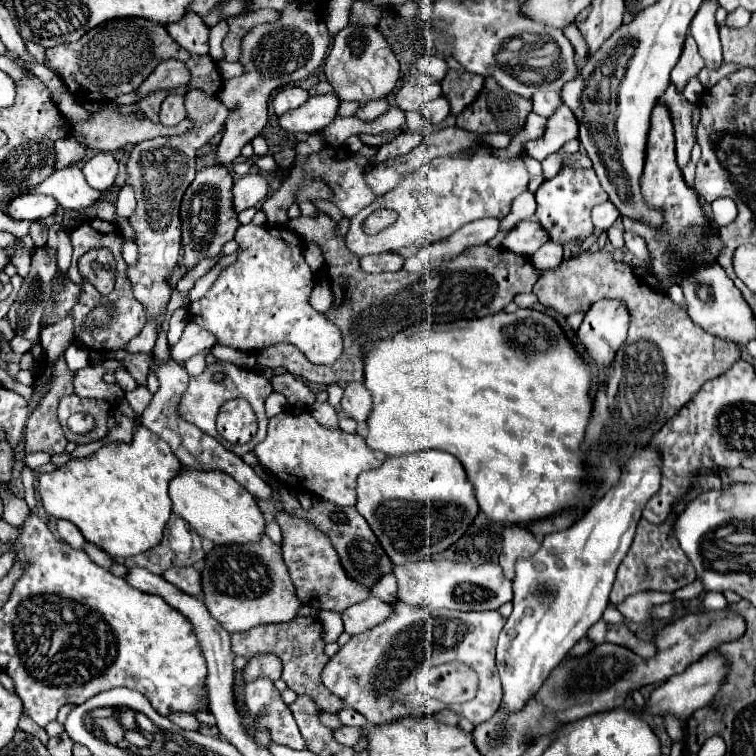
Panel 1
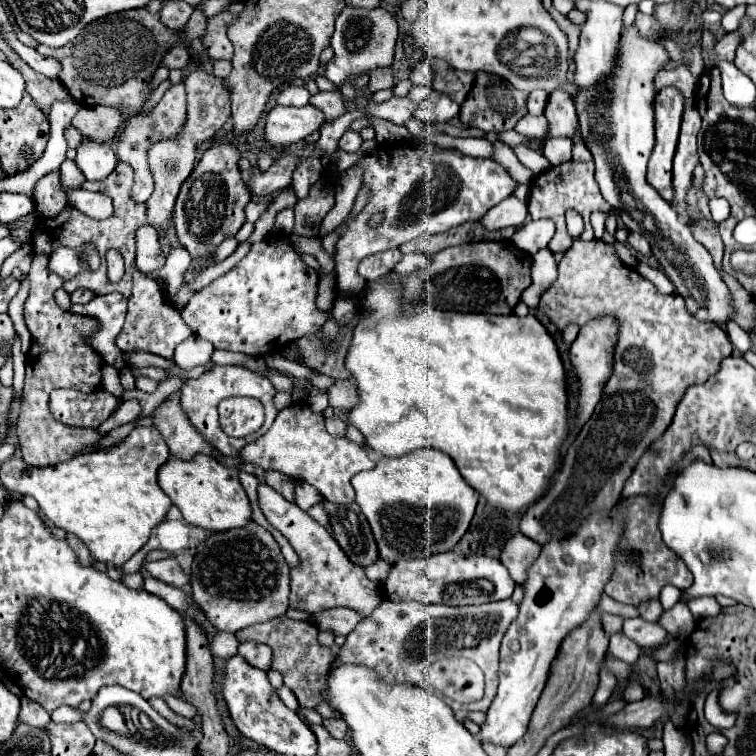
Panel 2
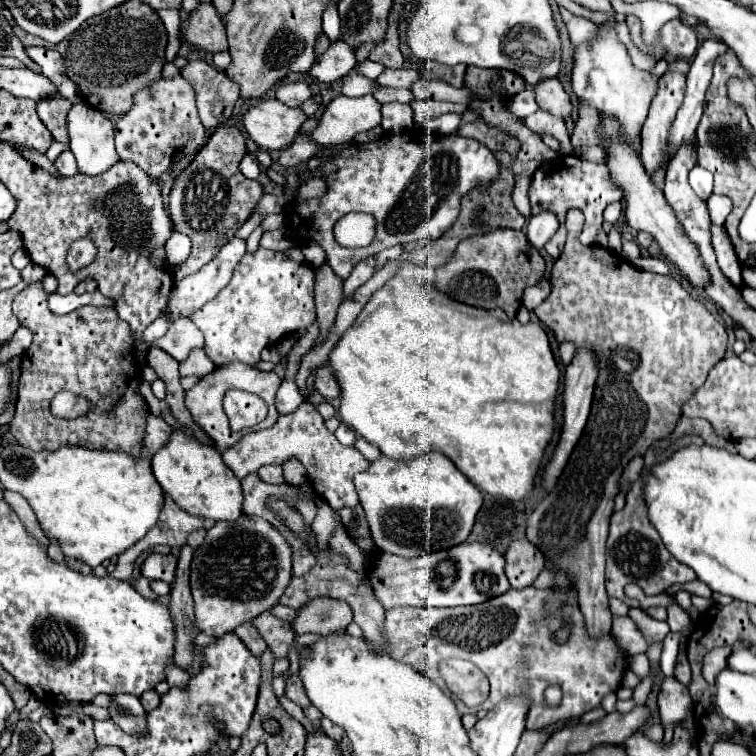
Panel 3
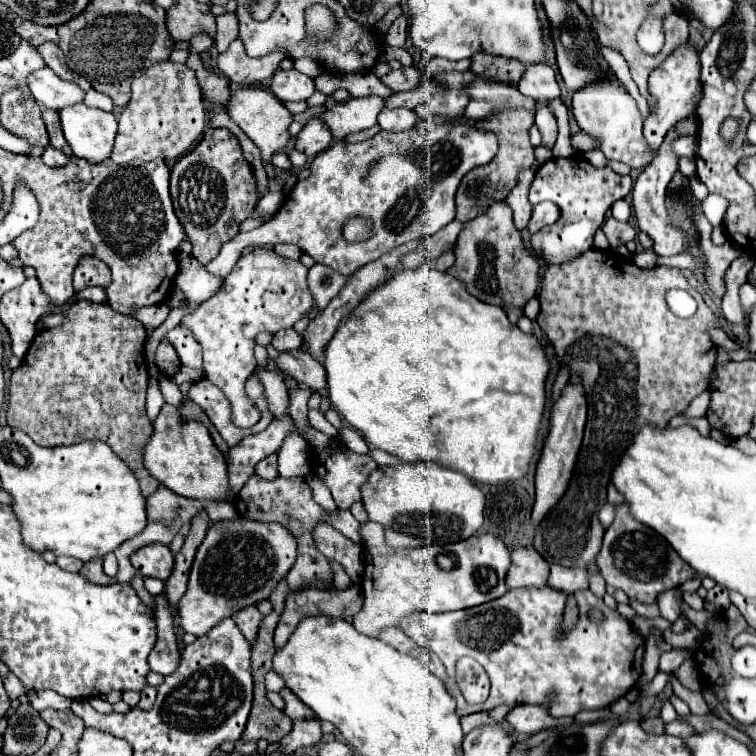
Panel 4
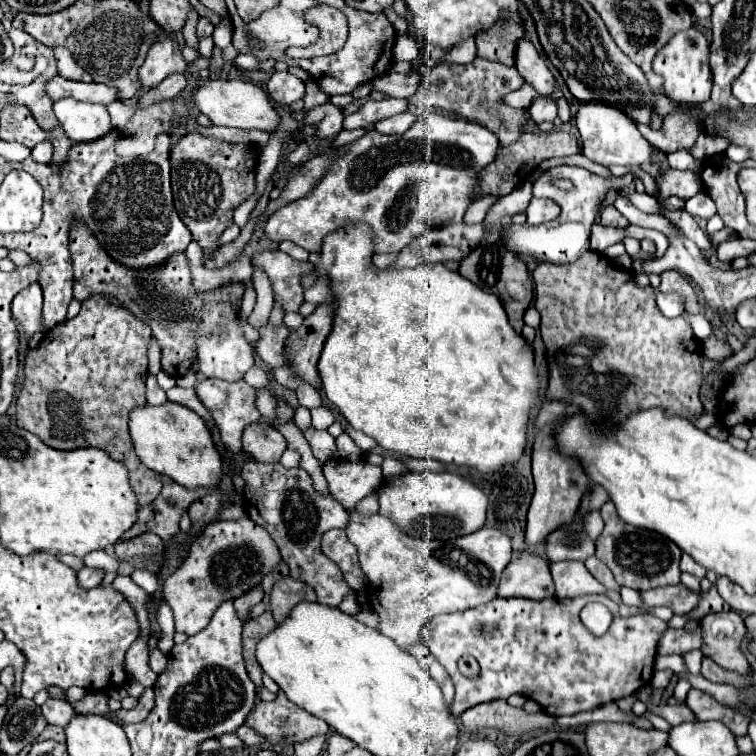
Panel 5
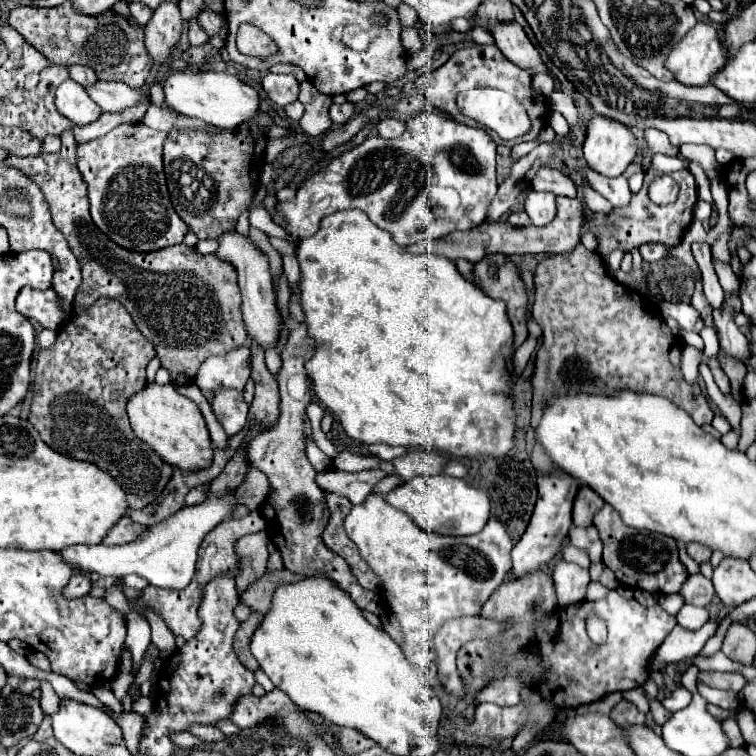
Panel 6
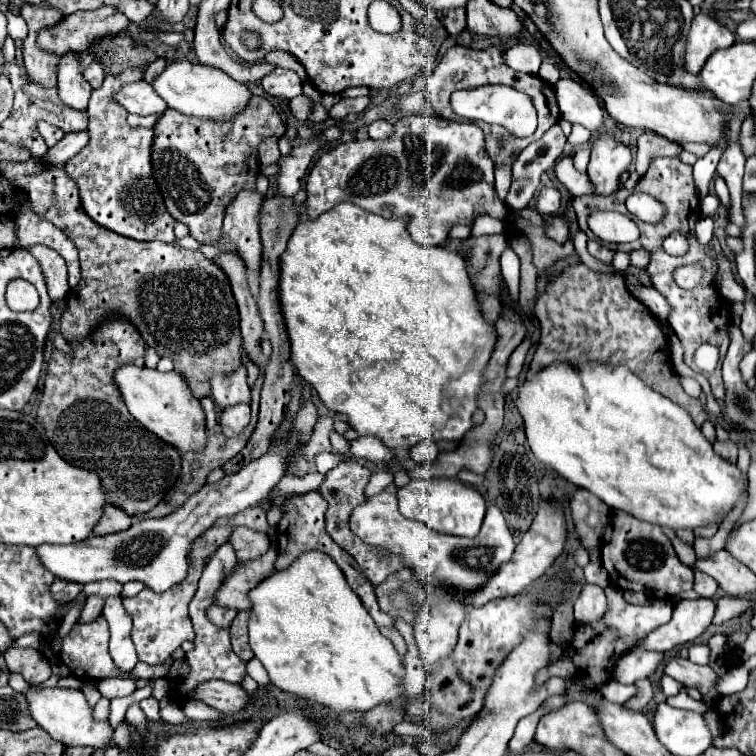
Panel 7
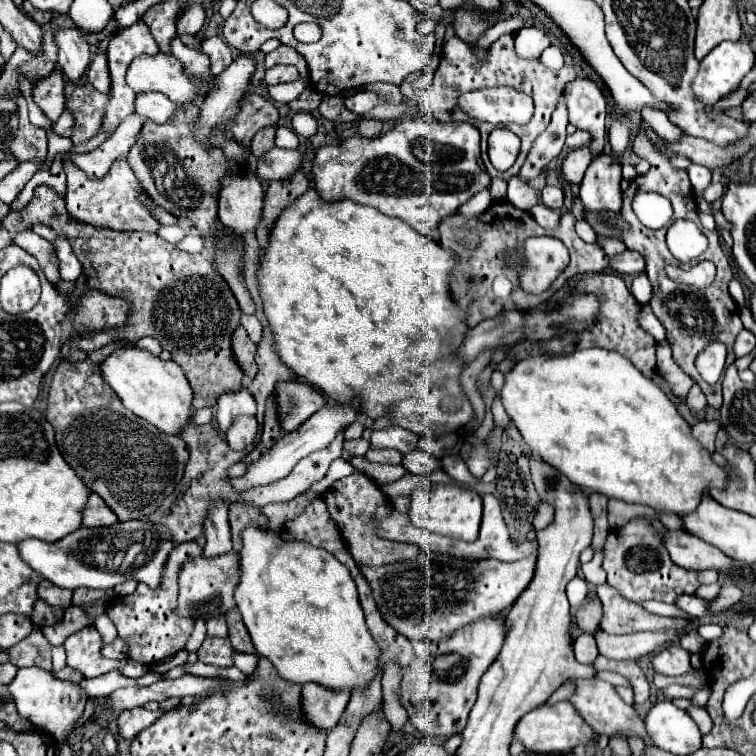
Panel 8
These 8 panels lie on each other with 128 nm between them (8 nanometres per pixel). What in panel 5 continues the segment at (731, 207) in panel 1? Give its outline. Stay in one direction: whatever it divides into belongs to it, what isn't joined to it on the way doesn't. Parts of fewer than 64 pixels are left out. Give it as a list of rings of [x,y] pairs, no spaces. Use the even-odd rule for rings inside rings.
[[[698,192],[690,200],[686,200],[686,212],[692,216],[700,216],[704,220],[710,220],[716,214],[716,204],[706,192]]]

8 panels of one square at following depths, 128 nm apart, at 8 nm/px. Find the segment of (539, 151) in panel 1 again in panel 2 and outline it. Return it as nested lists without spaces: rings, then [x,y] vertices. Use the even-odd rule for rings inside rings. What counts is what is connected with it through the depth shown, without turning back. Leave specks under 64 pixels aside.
[[[562,90],[550,94],[546,120],[548,120],[548,134],[544,138],[538,138],[540,144],[544,144],[548,138],[558,138],[558,136],[572,138],[576,134],[578,118],[576,118],[576,110],[574,110],[570,94]],[[516,130],[500,132],[498,138],[500,138],[500,142],[504,142],[504,144],[508,144],[508,146],[520,146],[520,144],[526,146],[526,144],[528,144],[528,138],[524,138],[522,134],[516,134]]]

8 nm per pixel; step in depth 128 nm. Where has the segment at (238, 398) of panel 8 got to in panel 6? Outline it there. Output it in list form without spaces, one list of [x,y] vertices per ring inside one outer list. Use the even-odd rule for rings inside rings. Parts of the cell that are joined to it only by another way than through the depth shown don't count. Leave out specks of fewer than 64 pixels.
[[[240,346],[222,356],[206,358],[196,374],[196,384],[200,390],[210,392],[222,386],[244,390],[248,378],[250,378],[250,350],[246,346]]]

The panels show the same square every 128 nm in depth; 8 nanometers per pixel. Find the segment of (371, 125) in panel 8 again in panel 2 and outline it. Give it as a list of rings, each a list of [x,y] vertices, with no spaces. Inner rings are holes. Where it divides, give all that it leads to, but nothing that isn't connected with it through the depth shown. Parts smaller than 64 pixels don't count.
[[[408,96],[404,98],[390,98],[388,102],[376,104],[376,102],[368,102],[366,104],[366,114],[368,116],[376,116],[376,118],[384,118],[396,124],[404,124],[408,118],[412,118],[416,110],[416,102],[412,102]]]

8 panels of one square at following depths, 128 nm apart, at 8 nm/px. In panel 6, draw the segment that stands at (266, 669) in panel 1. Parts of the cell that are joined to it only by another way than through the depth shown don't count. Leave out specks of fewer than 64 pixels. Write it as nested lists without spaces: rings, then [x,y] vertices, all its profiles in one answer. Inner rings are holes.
[[[256,532],[250,536],[244,536],[236,544],[236,552],[240,556],[240,572],[236,578],[238,594],[248,590],[260,576],[266,572],[266,560],[268,560],[268,534]]]

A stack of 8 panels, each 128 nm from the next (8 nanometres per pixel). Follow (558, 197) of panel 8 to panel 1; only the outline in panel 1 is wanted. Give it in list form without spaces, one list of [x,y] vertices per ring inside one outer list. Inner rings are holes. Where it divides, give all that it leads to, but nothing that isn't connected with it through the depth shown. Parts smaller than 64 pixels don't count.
[[[524,220],[506,234],[506,238],[502,240],[502,248],[514,254],[532,256],[546,240],[548,240],[548,232],[536,220]]]

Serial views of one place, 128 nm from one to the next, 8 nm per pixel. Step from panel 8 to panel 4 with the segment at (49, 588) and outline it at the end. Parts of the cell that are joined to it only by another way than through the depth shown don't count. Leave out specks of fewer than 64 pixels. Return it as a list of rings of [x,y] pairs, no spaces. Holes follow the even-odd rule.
[[[102,558],[100,560],[92,560],[92,564],[84,564],[82,570],[80,570],[80,574],[84,578],[88,578],[90,582],[94,582],[94,584],[112,584],[112,582],[116,582],[114,578],[108,578],[102,572]]]

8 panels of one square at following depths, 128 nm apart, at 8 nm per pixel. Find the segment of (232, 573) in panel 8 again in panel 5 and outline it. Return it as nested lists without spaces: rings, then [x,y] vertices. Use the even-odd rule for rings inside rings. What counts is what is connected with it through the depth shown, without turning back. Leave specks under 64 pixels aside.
[[[290,576],[278,580],[272,588],[270,594],[270,606],[272,606],[272,614],[276,624],[280,626],[284,622],[284,618],[290,614],[290,610],[298,604],[298,602],[316,602],[316,592],[314,588],[308,588],[308,584],[300,584],[296,580],[292,580]]]

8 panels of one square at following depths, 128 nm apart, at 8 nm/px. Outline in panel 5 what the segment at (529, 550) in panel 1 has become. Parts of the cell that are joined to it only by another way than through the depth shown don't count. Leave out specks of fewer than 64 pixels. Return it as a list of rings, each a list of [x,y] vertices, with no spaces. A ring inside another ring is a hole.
[[[520,552],[502,572],[498,596],[524,596],[544,600],[554,596],[554,584],[548,562],[534,552]]]

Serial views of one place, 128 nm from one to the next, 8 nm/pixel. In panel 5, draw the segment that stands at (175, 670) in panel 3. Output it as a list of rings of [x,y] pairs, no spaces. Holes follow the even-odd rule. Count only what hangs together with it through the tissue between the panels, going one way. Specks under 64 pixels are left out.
[[[158,648],[150,650],[150,668],[152,668],[156,674],[160,674],[160,672],[166,668],[166,662],[168,662],[168,658],[166,658],[164,652],[160,652]]]

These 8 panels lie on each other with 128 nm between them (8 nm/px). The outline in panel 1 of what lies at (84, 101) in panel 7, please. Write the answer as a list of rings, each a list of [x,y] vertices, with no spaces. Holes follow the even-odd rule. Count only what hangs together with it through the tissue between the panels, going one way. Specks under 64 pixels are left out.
[[[100,152],[84,164],[82,172],[86,176],[88,186],[92,186],[94,190],[100,190],[100,192],[108,192],[110,186],[114,186],[114,180],[118,174],[118,162],[114,160],[112,154]]]

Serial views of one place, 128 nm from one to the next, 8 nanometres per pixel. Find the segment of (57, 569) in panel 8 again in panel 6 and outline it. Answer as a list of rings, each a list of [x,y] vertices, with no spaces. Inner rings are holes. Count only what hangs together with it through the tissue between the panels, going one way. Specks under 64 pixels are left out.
[[[228,494],[222,498],[208,498],[198,506],[192,508],[182,508],[180,512],[176,512],[174,516],[170,516],[168,520],[148,528],[148,532],[144,532],[142,536],[138,536],[132,544],[124,544],[124,546],[72,546],[66,548],[64,552],[60,552],[64,556],[64,560],[70,562],[70,566],[78,566],[88,574],[96,574],[96,576],[128,576],[128,574],[136,574],[146,578],[152,586],[156,588],[186,588],[188,582],[194,576],[194,566],[196,566],[196,552],[202,544],[202,538],[222,520],[230,518],[232,508],[238,504],[236,494]]]

